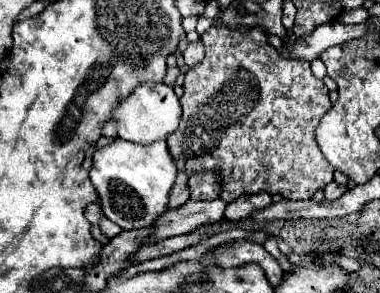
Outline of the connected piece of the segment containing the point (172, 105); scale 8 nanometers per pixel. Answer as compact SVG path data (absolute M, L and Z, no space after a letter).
M143 82L139 84L131 96L121 98L115 104L111 122L117 126L117 138L139 142L139 144L151 144L155 140L165 140L171 132L177 130L181 120L181 104L175 96L173 88L163 82Z

